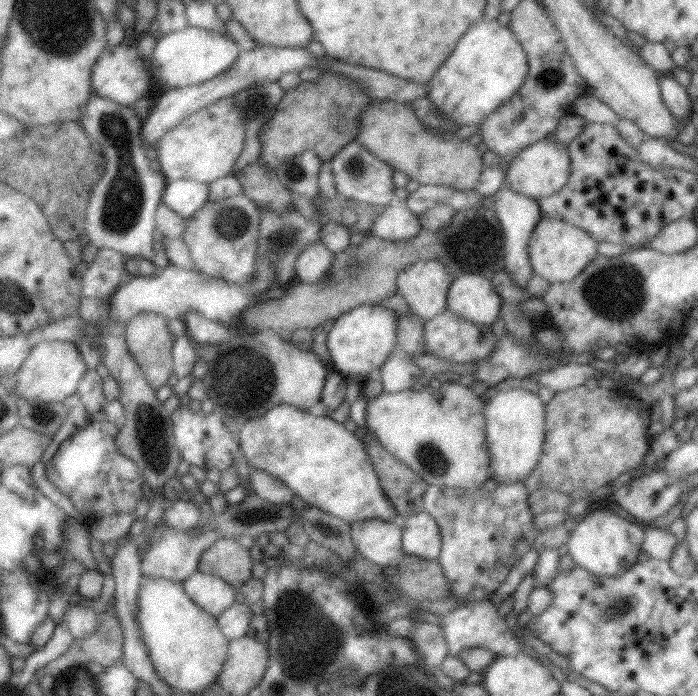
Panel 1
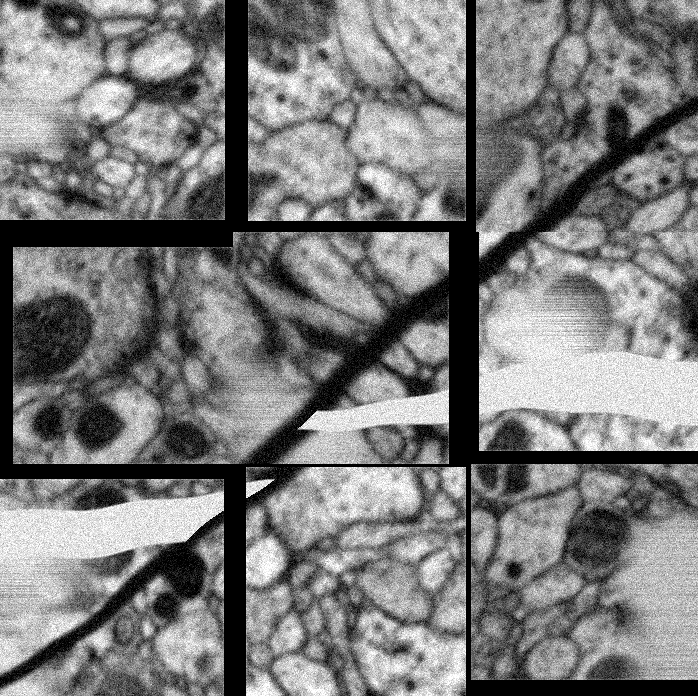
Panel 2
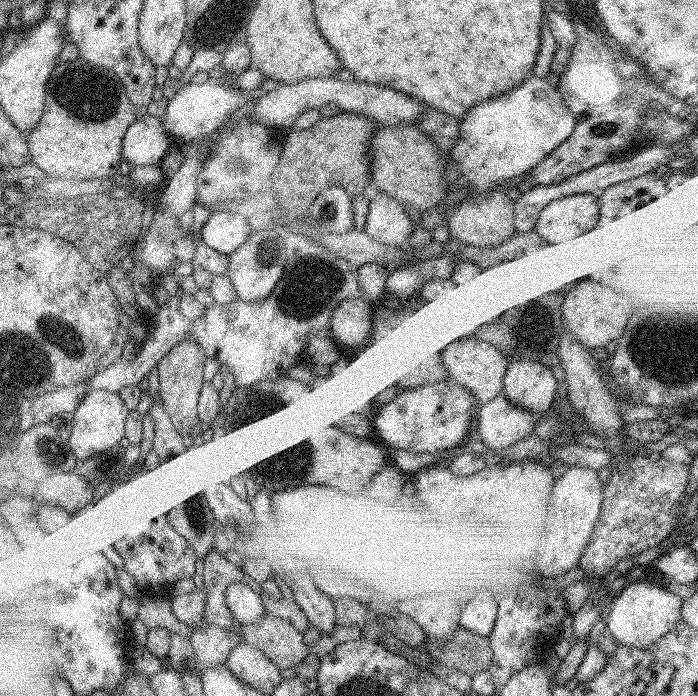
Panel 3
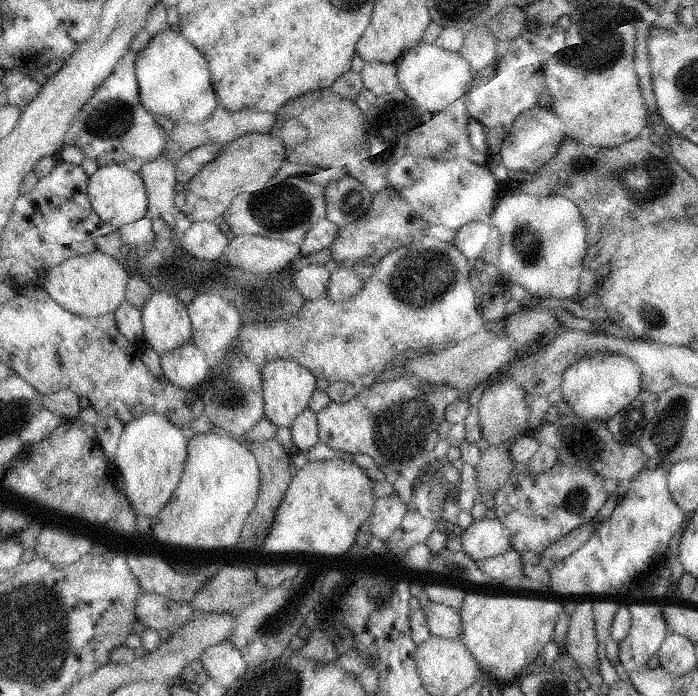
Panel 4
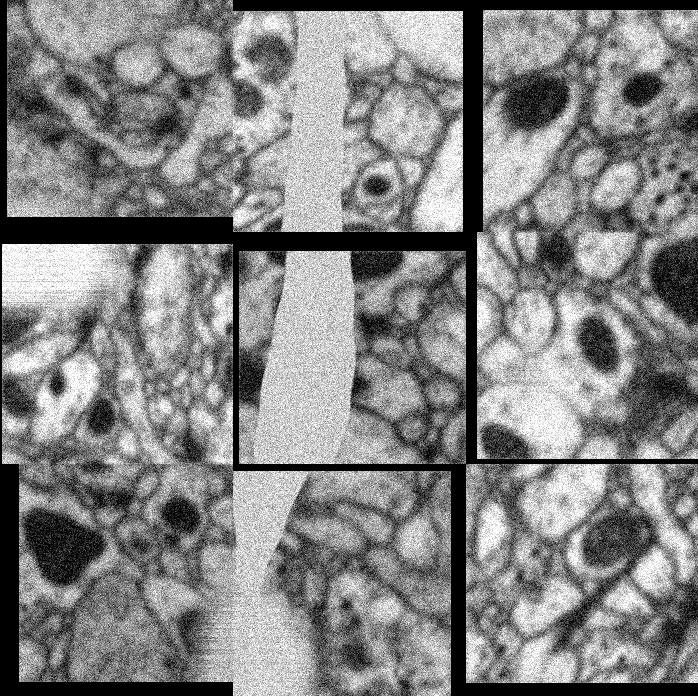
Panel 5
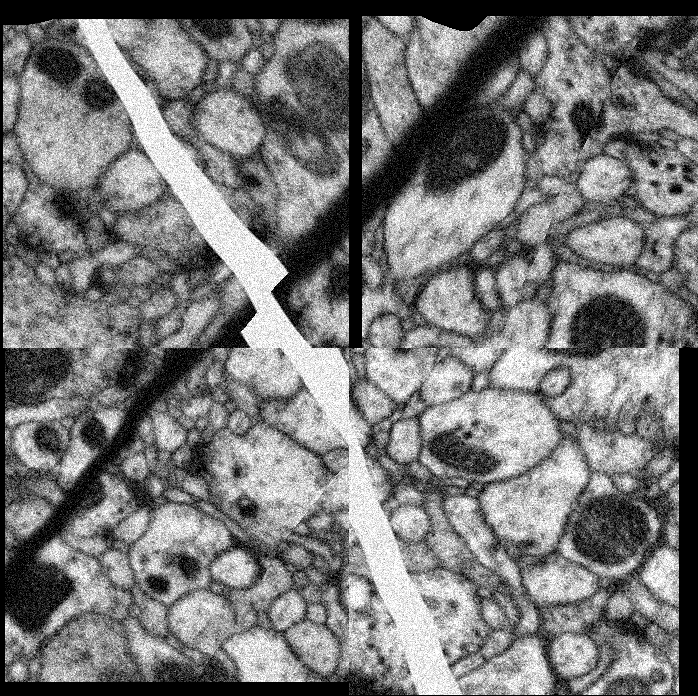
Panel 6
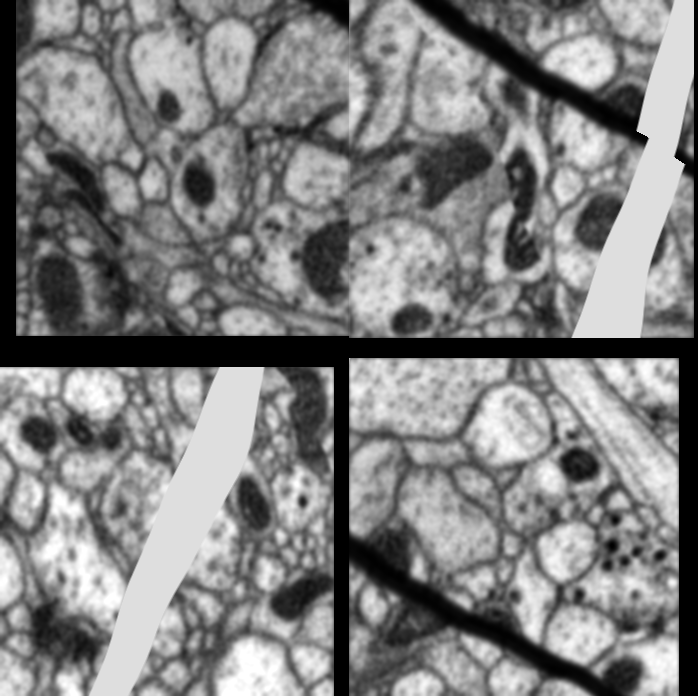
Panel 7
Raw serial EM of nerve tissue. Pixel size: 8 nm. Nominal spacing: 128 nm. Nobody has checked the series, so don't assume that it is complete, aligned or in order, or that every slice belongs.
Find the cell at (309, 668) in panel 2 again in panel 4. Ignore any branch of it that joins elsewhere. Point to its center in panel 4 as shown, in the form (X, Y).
(445, 667)

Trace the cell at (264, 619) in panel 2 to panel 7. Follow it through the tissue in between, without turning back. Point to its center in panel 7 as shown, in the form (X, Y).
(321, 626)

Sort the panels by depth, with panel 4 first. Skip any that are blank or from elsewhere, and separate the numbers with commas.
4, 7, 1, 3, 5, 6, 2

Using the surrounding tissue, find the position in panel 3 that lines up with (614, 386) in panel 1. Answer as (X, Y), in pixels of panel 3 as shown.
(669, 451)

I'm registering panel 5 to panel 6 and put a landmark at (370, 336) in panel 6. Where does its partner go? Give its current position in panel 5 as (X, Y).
(399, 304)

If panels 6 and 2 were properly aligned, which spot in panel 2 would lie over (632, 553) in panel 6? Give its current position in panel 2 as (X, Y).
(616, 559)

